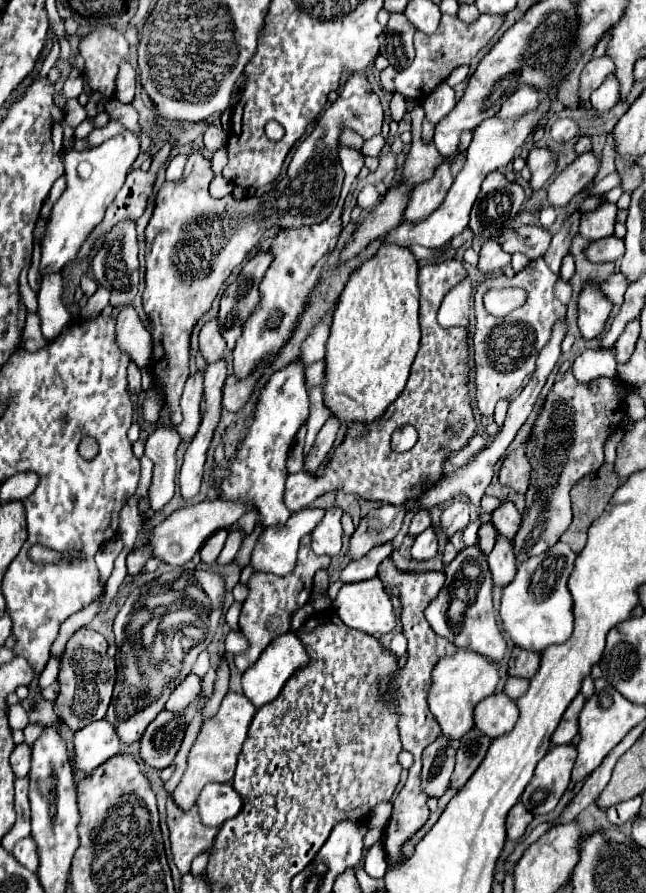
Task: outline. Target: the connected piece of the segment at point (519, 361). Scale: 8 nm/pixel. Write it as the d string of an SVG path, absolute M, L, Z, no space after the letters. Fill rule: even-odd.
M534 259L526 265L524 271L514 275L512 279L500 275L500 277L486 277L478 287L474 295L474 311L476 311L476 331L474 331L474 361L476 361L476 407L484 417L494 415L494 407L502 397L510 397L516 393L524 379L534 373L536 369L536 357L540 349L550 341L552 329L556 321L566 317L566 305L562 305L554 297L554 285L558 281L558 275L550 273L546 263L540 259ZM490 289L524 289L526 301L518 309L510 311L504 317L494 317L484 309L482 297Z

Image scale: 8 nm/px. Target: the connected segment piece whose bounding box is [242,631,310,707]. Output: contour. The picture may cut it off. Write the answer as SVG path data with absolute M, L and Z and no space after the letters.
M290 631L286 635L280 635L276 637L268 647L266 647L266 653L262 653L262 657L258 659L258 665L252 665L244 675L242 675L242 689L244 689L244 695L256 705L256 707L262 707L270 701L274 701L280 693L280 689L284 687L284 683L300 669L304 669L306 665L310 663L310 655L306 653L306 647L304 643L300 641L298 633L296 631Z

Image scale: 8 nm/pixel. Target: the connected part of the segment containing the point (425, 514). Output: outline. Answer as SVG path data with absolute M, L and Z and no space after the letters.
M420 509L414 517L412 517L412 523L410 523L410 535L420 535L426 527L430 527L430 511L428 509Z

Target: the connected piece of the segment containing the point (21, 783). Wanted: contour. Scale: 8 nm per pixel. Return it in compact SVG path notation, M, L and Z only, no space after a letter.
M28 777L16 779L14 783L16 787L16 823L12 825L12 829L4 835L2 839L2 847L6 851L10 851L14 847L14 843L22 837L30 835L30 805L28 805Z

